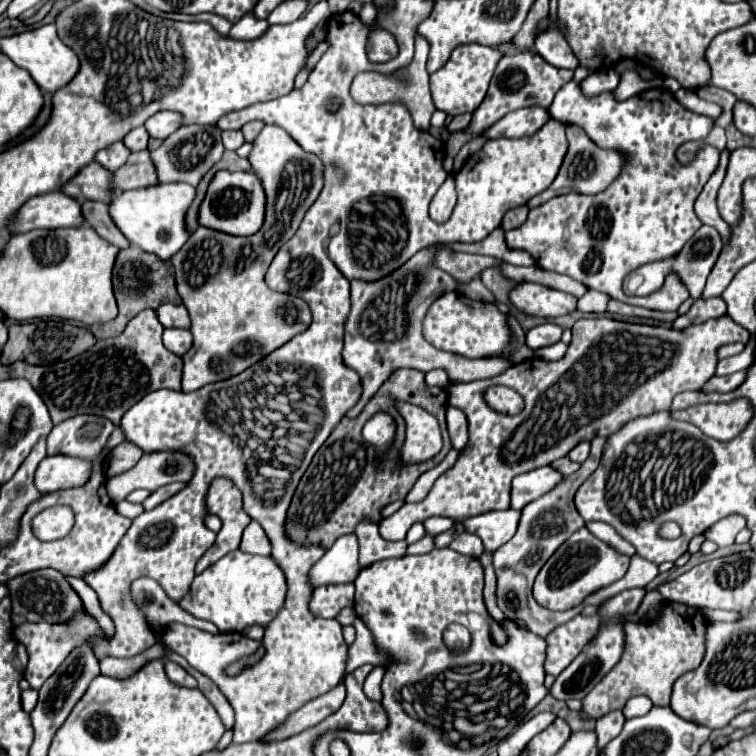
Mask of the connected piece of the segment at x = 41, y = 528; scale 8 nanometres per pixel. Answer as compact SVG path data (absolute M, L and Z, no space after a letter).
M51 506L31 520L31 528L41 541L65 538L73 528L73 510L69 506Z

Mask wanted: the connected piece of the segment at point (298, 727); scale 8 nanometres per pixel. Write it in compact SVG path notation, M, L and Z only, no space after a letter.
M337 684L329 692L303 704L299 708L299 712L293 712L289 722L285 722L285 726L281 726L281 730L277 730L277 734L269 734L269 740L283 740L293 734L299 734L301 730L307 730L307 726L315 726L317 722L321 722L323 718L333 714L341 706L343 698L345 698L345 686Z

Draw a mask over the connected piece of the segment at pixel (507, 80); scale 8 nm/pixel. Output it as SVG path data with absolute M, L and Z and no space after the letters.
M525 50L525 52L515 52L515 54L503 56L499 60L499 64L497 64L495 74L493 74L489 92L483 98L483 102L479 104L479 108L473 112L473 118L471 118L469 126L465 130L449 132L449 138L445 142L447 154L455 156L463 144L467 144L471 138L481 136L489 126L493 126L497 120L501 120L509 112L515 112L515 110L521 110L521 108L529 108L529 106L549 108L549 104L553 102L553 96L557 94L557 90L565 82L569 82L571 76L573 76L571 70L561 70L561 68L549 66L535 50Z

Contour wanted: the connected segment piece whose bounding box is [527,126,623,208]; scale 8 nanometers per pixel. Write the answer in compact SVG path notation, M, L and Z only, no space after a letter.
M567 126L567 154L563 158L563 164L559 168L559 174L557 178L553 180L553 184L537 194L531 204L527 204L529 208L535 208L543 202L547 202L549 198L553 196L559 196L559 194L569 194L569 192L577 192L577 194L597 194L601 190L605 190L613 178L617 178L617 174L621 172L621 166L623 166L623 158L617 154L617 152L611 152L611 150L603 150L603 148L597 148L587 136L585 132L579 128L579 126Z

